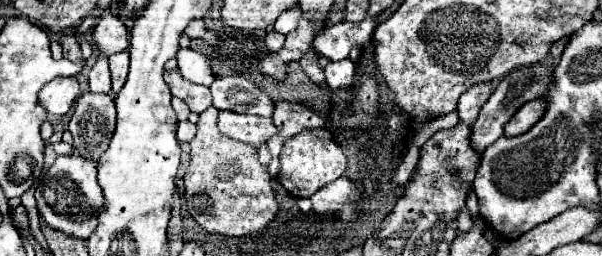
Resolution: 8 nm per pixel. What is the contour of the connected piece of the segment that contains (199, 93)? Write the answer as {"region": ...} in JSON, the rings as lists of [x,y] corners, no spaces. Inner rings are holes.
{"region":[[[178,68],[164,70],[164,80],[168,82],[172,94],[178,96],[180,100],[184,100],[192,112],[200,114],[200,112],[204,112],[212,104],[210,88],[198,86],[198,84],[192,84],[192,82],[186,82],[182,78],[182,74],[180,74]]]}

